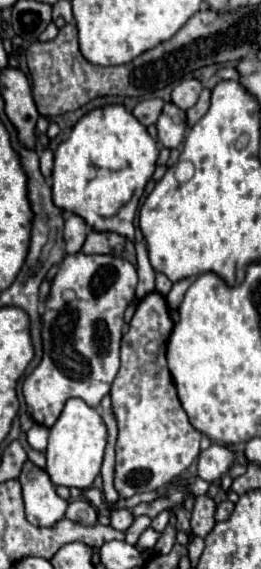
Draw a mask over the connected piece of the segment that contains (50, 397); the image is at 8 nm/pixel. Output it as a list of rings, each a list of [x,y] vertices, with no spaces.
[[[85,253],[67,255],[51,283],[51,291],[45,299],[45,311],[41,315],[43,321],[43,359],[35,367],[31,375],[23,381],[23,397],[29,407],[31,419],[43,427],[51,427],[67,399],[79,397],[89,407],[99,407],[101,399],[109,395],[111,383],[119,371],[119,345],[121,345],[121,327],[123,327],[123,313],[127,303],[135,299],[135,285],[137,285],[137,271],[135,267],[121,259],[121,257],[89,257]]]

